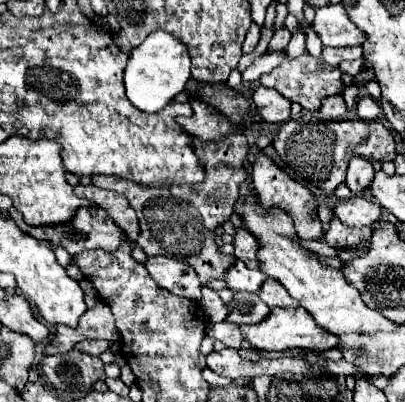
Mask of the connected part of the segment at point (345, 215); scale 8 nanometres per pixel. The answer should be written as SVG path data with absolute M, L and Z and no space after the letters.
M352 196L348 200L338 202L334 212L346 226L362 228L362 226L372 226L374 222L378 222L380 214L382 214L382 208L368 198Z

